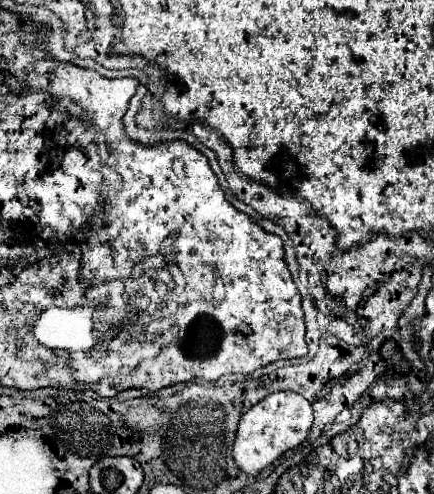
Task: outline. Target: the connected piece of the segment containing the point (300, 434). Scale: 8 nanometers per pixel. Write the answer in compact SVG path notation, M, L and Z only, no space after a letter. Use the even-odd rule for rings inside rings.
M279 391L279 393L267 395L245 415L241 415L235 445L233 445L233 459L237 467L245 473L257 475L261 469L271 465L281 453L303 443L311 429L311 423L313 423L311 403L299 393Z

